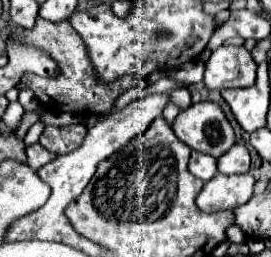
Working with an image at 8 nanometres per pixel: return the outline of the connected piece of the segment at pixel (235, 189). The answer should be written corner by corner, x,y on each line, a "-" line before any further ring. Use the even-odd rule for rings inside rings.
217,173
211,181
203,185
201,193
197,195
197,207
205,213
235,209
251,199
253,183
255,179
249,173
241,175

